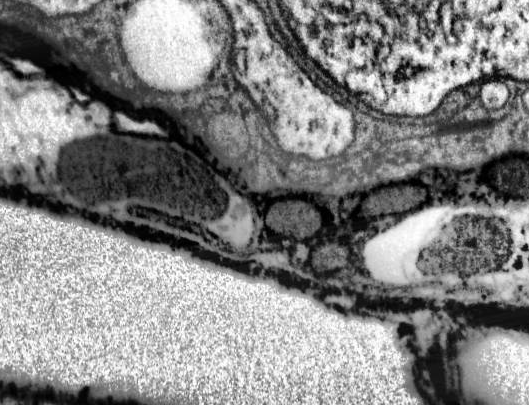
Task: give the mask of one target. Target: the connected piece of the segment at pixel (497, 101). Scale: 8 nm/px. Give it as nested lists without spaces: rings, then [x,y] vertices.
[[[491,79],[481,85],[479,99],[485,109],[501,109],[509,101],[509,89],[501,79]]]

